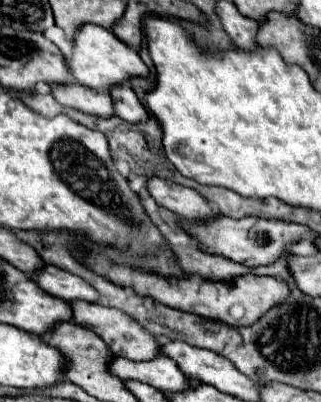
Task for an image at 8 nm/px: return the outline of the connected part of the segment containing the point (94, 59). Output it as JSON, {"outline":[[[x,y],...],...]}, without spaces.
{"outline":[[[86,23],[78,29],[74,43],[72,43],[72,55],[66,57],[68,71],[72,79],[80,85],[86,85],[96,91],[108,91],[112,85],[120,85],[136,75],[148,75],[148,67],[140,59],[134,47],[122,43],[114,33],[108,29],[102,29],[100,25]]]}

